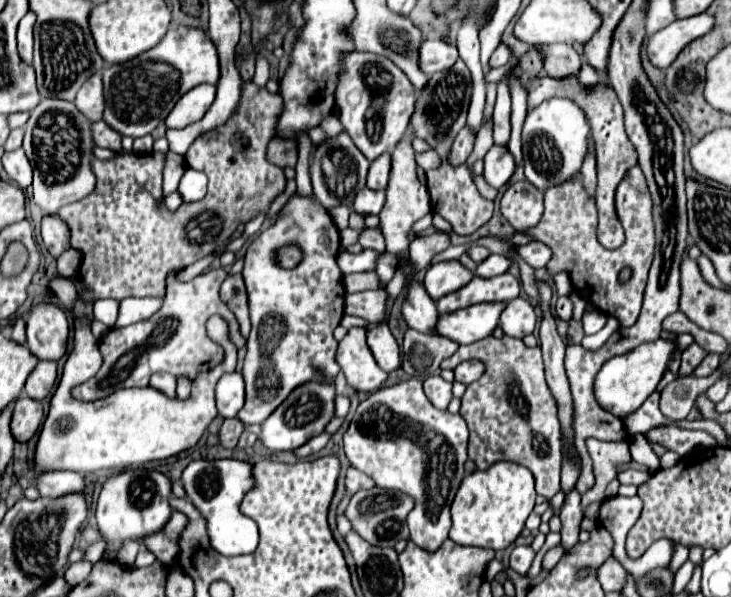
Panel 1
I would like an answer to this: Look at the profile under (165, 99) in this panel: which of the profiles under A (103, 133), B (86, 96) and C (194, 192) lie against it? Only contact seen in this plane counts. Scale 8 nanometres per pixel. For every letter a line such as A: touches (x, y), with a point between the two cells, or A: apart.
A: touches (112, 128)
B: touches (103, 95)
C: apart

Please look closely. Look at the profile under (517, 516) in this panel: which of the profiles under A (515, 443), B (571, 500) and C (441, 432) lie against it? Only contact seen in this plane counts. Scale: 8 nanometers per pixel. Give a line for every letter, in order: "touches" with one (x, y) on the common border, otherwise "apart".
A: touches (517, 463)
B: apart
C: touches (451, 504)

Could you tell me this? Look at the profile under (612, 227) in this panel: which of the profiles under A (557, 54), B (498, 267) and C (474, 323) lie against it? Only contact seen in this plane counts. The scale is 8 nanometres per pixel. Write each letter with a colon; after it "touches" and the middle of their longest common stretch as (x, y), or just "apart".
A: touches (558, 78)
B: apart
C: apart

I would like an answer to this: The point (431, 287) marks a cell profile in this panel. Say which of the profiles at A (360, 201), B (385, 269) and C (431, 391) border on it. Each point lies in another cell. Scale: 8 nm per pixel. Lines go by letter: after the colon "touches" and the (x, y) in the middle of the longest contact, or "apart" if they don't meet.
A: apart
B: apart
C: apart

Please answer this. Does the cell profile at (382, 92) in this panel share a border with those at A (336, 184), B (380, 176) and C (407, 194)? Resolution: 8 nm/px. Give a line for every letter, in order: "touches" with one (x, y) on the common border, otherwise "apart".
A: touches (357, 147)
B: touches (380, 155)
C: touches (398, 143)

